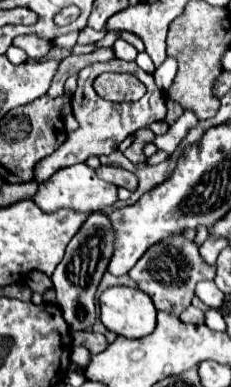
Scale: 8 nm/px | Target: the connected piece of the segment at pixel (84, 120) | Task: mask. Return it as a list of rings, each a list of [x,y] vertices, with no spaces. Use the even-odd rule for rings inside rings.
[[[108,60],[108,62],[100,62],[100,64],[92,64],[92,66],[86,66],[80,74],[78,74],[78,88],[72,96],[72,110],[74,110],[74,116],[76,120],[80,122],[80,128],[74,132],[74,134],[68,134],[68,140],[66,144],[62,144],[62,148],[58,148],[58,152],[50,154],[48,158],[40,160],[36,164],[36,172],[34,172],[34,180],[40,184],[40,182],[46,182],[46,178],[50,178],[54,172],[66,168],[66,166],[72,166],[76,162],[86,162],[88,158],[92,156],[108,156],[112,154],[114,150],[118,150],[118,144],[134,134],[136,130],[140,128],[146,128],[150,126],[152,122],[160,122],[164,120],[166,116],[166,96],[164,92],[156,86],[154,82],[154,76],[140,70],[136,62],[124,62],[124,60]],[[102,72],[128,72],[128,74],[134,74],[146,88],[148,92],[138,100],[138,102],[106,102],[104,98],[100,98],[94,88],[92,88],[92,82],[96,76],[100,76]]]

